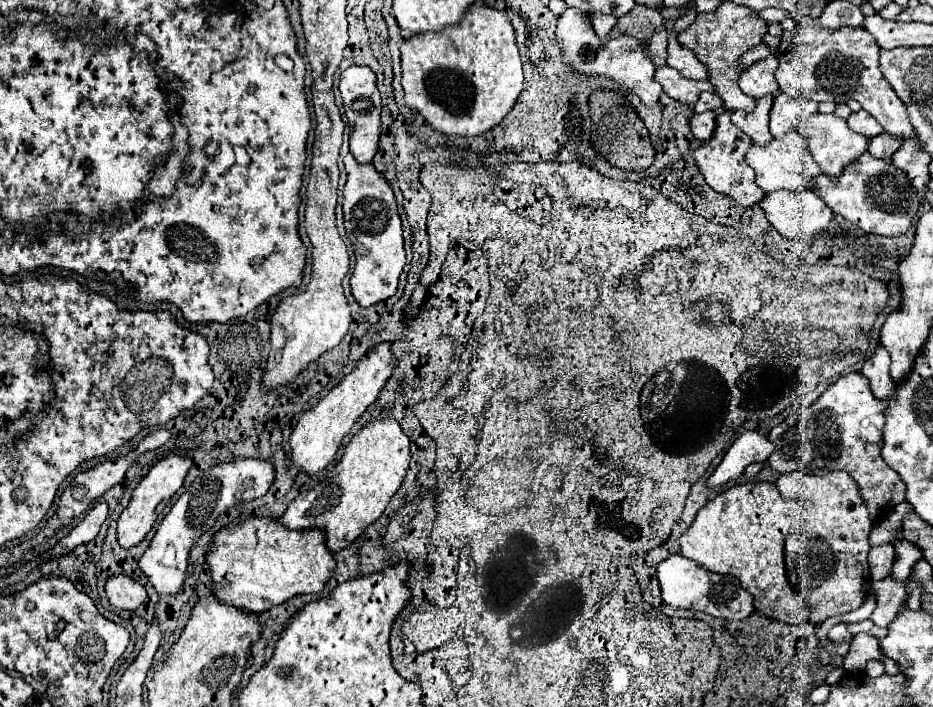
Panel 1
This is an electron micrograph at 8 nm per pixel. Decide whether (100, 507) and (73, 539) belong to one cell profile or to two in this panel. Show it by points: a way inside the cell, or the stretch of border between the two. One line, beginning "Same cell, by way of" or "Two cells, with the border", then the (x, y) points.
Same cell, by way of (86, 525)

